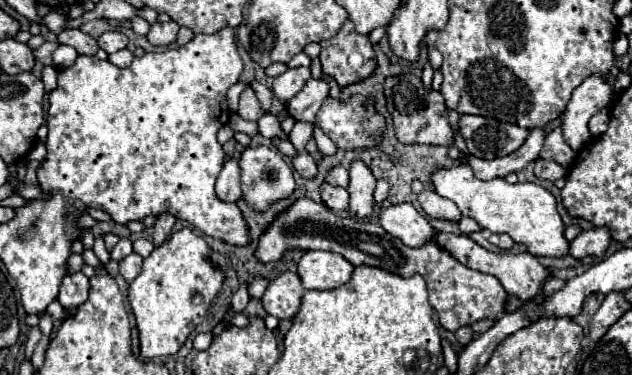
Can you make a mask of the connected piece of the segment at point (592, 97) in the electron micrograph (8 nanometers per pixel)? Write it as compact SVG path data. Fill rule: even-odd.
M588 77L572 91L572 97L562 115L562 135L574 151L580 151L592 139L588 121L602 107L608 107L612 93L612 87L602 77Z

